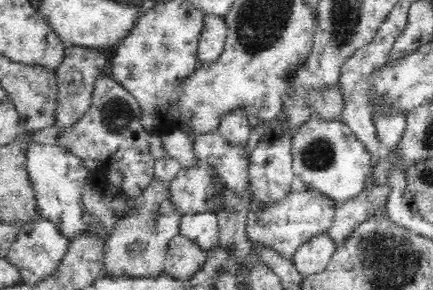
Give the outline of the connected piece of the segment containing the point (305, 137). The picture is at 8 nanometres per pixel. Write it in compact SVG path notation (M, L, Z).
M310 116L293 131L292 169L297 185L330 197L338 205L364 192L369 170L368 150L343 121L322 121Z

